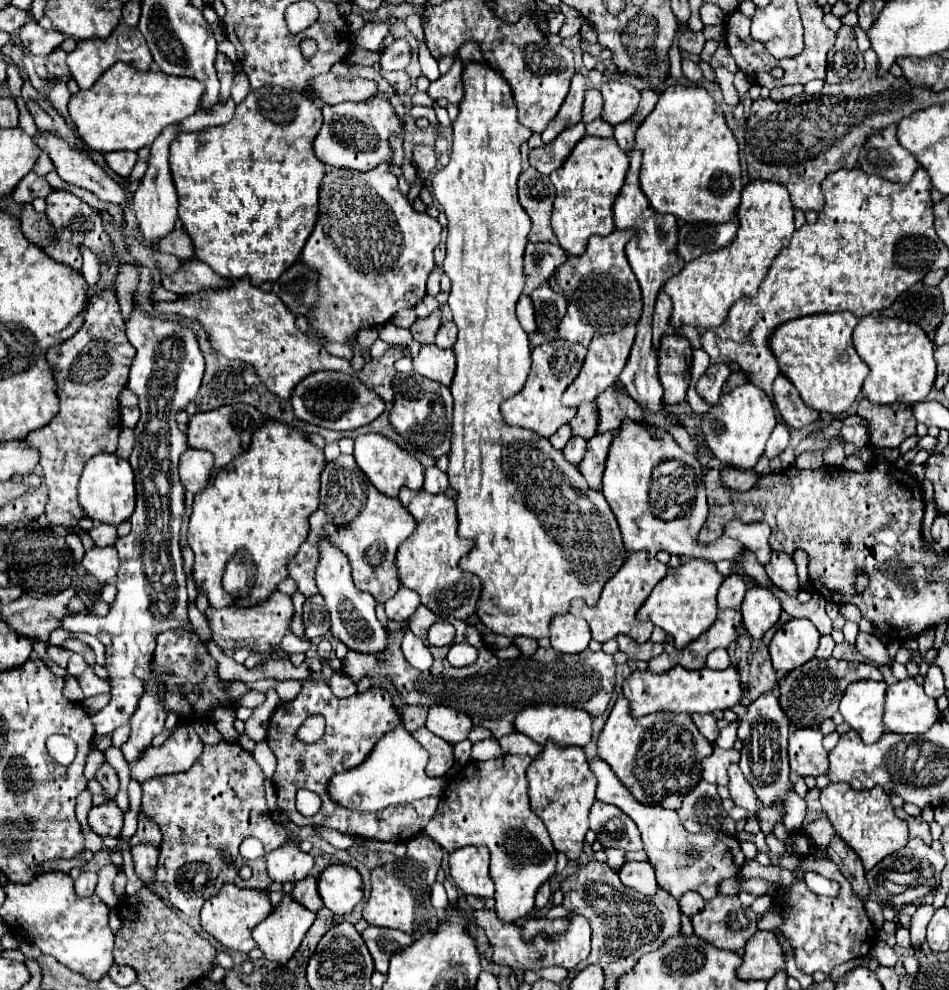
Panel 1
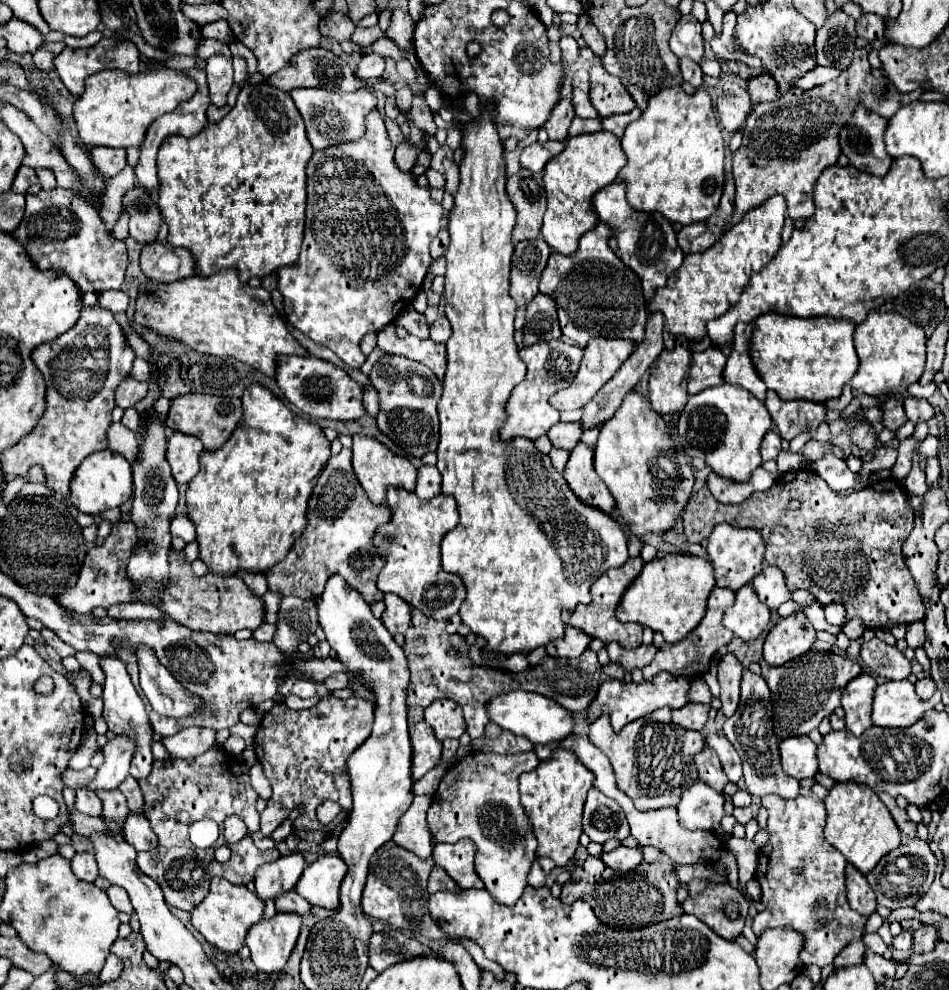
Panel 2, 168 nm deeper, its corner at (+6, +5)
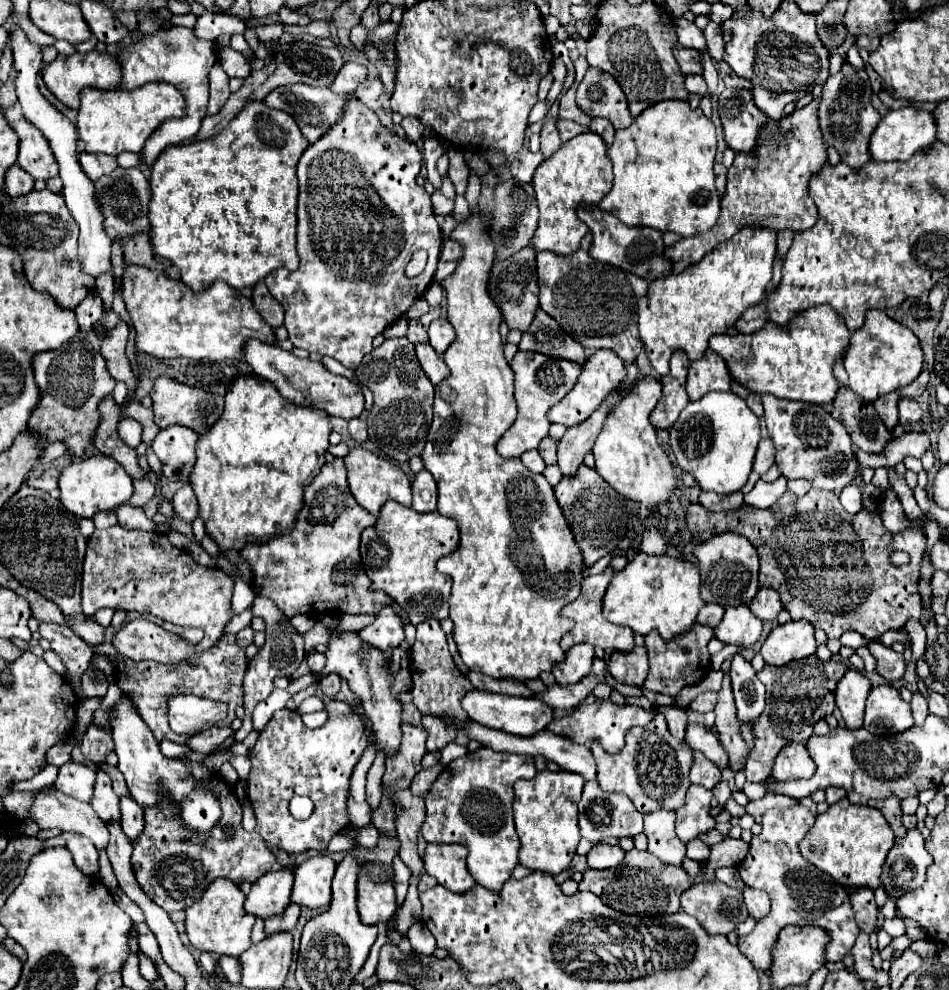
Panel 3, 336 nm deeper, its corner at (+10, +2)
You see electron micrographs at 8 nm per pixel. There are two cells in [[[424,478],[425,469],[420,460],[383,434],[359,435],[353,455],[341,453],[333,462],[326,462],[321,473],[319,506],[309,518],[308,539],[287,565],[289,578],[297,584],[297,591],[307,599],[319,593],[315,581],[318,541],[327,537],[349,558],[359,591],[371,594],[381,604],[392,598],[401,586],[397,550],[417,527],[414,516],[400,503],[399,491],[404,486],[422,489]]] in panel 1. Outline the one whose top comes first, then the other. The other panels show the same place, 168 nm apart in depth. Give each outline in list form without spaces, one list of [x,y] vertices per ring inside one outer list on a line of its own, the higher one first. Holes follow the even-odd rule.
[[[365,433],[359,435],[355,440],[353,456],[360,470],[368,476],[372,485],[386,496],[399,497],[400,488],[404,486],[411,490],[423,488],[425,469],[420,460],[383,434]]]
[[[341,453],[336,460],[323,465],[319,506],[309,518],[308,539],[287,565],[289,578],[305,598],[319,593],[315,581],[318,541],[327,537],[349,558],[356,588],[374,596],[377,603],[385,604],[401,586],[396,565],[397,550],[416,527],[414,516],[400,503],[399,497],[386,496],[378,491],[360,470],[354,456]]]

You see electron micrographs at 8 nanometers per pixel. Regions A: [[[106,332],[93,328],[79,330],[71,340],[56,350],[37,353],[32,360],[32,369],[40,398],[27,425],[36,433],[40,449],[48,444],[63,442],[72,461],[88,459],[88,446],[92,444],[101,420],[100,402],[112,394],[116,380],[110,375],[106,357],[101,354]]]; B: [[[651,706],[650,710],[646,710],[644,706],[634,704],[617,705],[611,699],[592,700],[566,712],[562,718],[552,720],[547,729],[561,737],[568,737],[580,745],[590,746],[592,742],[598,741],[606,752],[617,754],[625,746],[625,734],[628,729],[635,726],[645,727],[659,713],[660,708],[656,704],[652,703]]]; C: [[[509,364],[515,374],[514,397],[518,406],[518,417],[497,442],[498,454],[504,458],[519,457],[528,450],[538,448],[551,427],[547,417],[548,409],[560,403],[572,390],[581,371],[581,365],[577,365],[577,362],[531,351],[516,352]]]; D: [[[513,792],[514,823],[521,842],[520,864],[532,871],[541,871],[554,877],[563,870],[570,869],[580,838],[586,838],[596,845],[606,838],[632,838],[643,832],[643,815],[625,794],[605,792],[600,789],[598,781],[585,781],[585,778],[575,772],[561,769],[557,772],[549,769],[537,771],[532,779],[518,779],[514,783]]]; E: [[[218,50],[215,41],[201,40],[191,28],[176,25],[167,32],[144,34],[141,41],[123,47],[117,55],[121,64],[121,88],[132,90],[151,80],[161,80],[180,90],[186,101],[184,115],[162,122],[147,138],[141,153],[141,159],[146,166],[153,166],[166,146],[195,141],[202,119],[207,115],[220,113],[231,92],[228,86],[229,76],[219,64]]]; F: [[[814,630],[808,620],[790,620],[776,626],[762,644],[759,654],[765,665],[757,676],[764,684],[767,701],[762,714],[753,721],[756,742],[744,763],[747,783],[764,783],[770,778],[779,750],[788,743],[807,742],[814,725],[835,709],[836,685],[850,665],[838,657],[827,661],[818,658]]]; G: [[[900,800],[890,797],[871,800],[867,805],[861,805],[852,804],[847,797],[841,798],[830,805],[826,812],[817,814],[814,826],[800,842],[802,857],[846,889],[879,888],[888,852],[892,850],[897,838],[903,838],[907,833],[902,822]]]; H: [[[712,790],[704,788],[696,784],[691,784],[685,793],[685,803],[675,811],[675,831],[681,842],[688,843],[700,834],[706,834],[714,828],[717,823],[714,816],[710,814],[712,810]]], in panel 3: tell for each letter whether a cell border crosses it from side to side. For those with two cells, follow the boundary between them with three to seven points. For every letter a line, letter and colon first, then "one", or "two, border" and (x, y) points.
A: one
B: one
C: one
D: two, border (585, 781), (577, 803), (577, 823), (581, 837)
E: two, border (218, 61), (208, 72), (207, 114)
F: two, border (815, 653), (790, 661), (784, 665), (765, 665)
G: two, border (867, 805), (875, 806), (881, 812), (896, 839)
H: one

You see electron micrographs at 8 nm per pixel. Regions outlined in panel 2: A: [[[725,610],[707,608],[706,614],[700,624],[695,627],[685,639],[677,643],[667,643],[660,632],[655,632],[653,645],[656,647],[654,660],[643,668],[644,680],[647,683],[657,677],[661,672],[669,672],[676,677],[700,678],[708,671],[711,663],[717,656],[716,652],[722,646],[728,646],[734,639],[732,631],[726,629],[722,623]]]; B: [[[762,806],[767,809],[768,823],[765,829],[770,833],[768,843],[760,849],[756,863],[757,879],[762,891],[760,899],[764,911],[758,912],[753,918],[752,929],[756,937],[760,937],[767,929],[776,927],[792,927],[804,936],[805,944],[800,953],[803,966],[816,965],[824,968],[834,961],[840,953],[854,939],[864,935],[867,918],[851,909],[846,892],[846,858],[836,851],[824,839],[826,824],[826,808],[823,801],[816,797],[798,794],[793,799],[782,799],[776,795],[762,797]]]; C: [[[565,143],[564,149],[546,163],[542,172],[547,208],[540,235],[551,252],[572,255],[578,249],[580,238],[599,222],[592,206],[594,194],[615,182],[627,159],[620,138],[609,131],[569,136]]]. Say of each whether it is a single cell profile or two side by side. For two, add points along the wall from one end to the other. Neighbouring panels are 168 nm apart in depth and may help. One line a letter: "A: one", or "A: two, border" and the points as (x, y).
A: one
B: one
C: one

